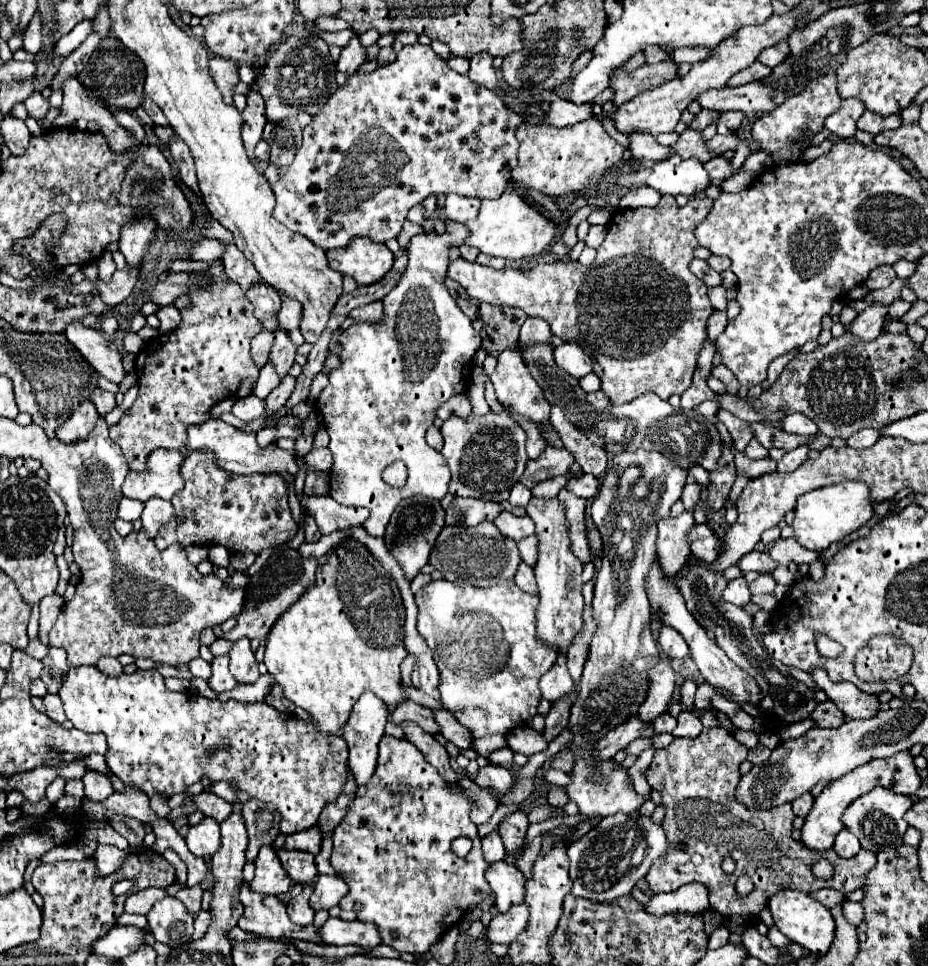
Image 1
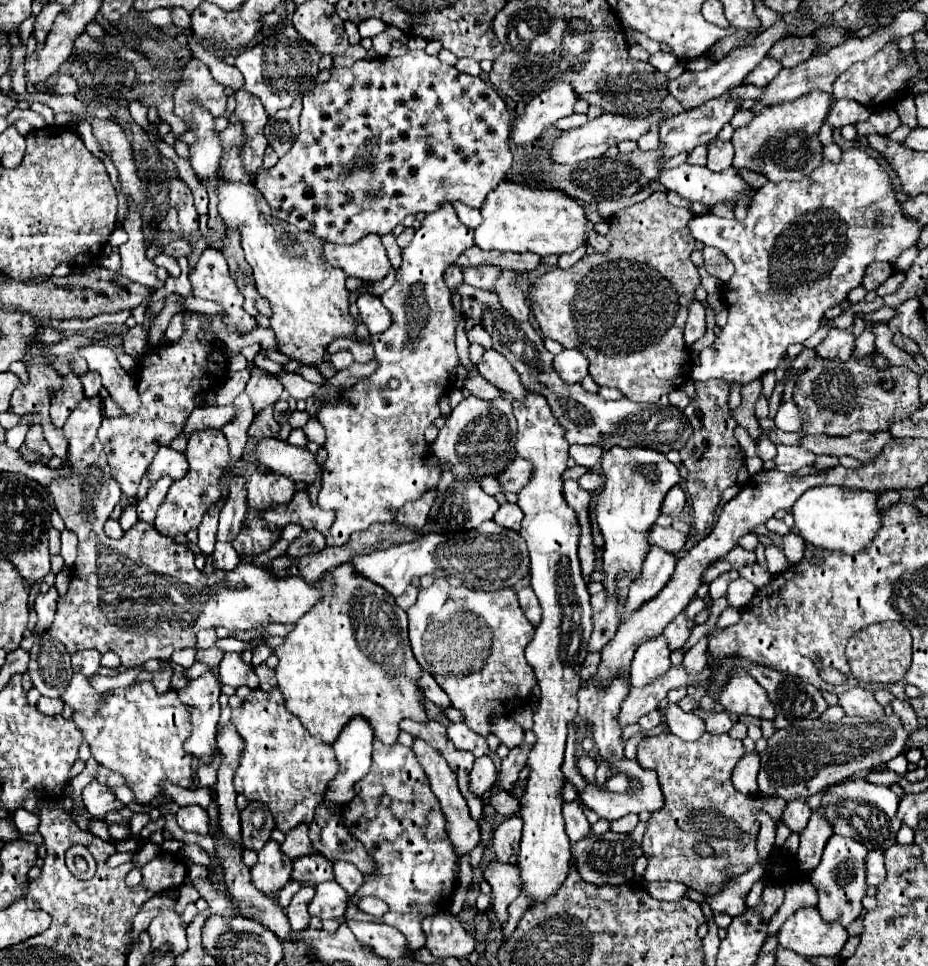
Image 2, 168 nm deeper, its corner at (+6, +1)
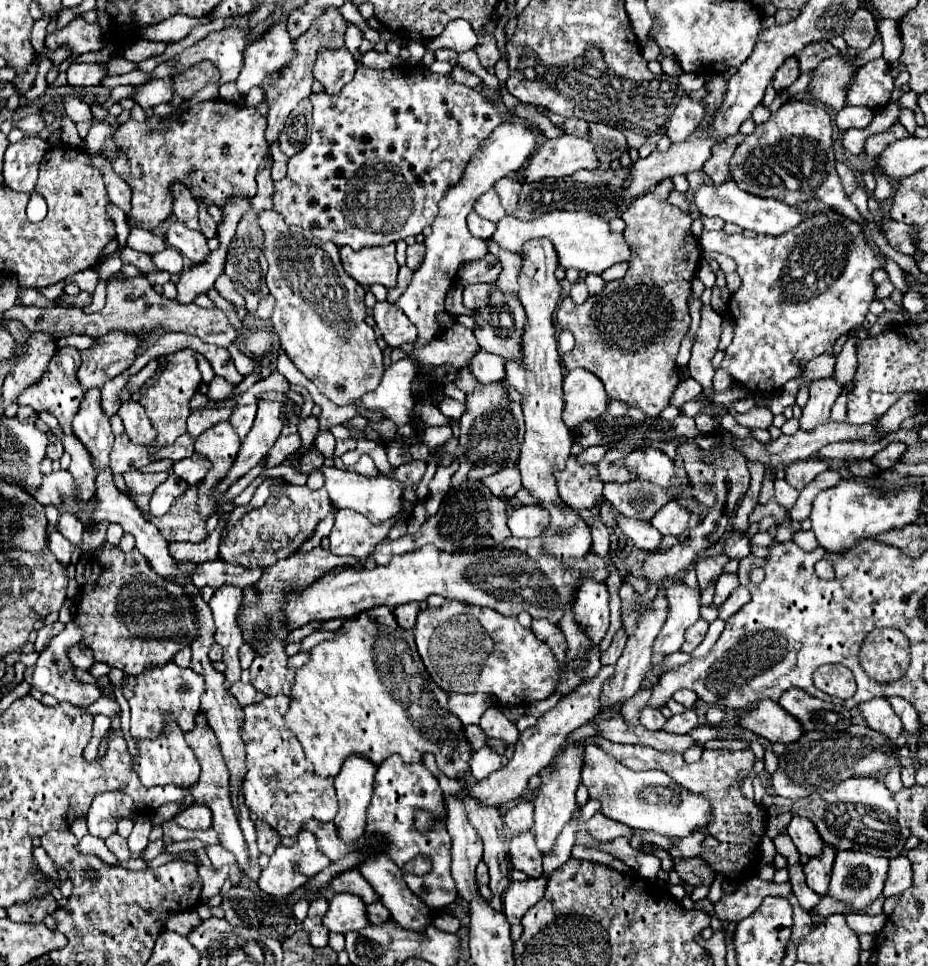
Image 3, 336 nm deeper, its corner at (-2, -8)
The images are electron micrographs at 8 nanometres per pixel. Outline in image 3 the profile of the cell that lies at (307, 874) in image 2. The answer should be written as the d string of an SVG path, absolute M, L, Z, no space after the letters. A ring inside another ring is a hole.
M360 871L342 873L342 877L340 877L340 893L342 893L342 891L348 891L348 893L354 893L354 895L362 897L362 901L364 901L366 905L370 905L370 903L374 903L374 901L380 899Z

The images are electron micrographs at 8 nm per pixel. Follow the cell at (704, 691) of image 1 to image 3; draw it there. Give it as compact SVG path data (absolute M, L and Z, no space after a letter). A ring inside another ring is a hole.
M688 709L680 715L672 715L666 723L664 723L664 731L668 733L690 733L694 727L698 725L698 717L694 713L694 709Z

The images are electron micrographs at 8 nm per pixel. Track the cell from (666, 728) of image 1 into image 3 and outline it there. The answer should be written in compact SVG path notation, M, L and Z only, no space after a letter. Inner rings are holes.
M642 707L638 719L650 731L660 731L662 725L666 723L666 717L660 713L660 709L654 709L654 707Z

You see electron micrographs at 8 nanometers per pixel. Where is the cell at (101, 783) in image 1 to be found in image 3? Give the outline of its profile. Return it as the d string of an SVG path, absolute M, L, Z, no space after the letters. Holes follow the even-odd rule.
M122 791L100 793L90 805L90 811L86 815L86 825L90 835L98 839L106 839L116 831L116 823L122 817L136 819L132 799Z

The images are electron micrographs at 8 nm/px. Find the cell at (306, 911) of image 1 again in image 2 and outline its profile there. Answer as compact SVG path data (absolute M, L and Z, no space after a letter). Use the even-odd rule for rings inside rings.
M302 886L300 892L292 898L290 906L286 908L286 916L290 920L290 926L294 930L302 930L308 926L310 914L308 914L308 902L314 898L314 888L312 886Z

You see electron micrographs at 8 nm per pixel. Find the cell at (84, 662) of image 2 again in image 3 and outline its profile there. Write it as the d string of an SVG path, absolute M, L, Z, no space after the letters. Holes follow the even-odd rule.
M78 643L72 649L68 649L68 657L70 657L70 663L74 667L84 669L84 671L88 671L92 667L92 663L94 663L94 655L90 653L90 649L84 643Z

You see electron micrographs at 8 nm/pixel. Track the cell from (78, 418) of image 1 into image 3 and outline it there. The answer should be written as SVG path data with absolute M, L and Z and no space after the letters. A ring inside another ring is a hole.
M76 347L58 349L54 353L54 357L50 359L50 363L48 363L44 375L40 377L40 381L26 387L16 399L18 405L26 405L30 409L38 407L38 411L48 411L50 415L54 415L66 435L72 433L72 419L78 413L78 405L80 405L82 393L84 393L84 389L82 389L82 385L78 383L78 377L76 377L78 361L80 361L80 351Z

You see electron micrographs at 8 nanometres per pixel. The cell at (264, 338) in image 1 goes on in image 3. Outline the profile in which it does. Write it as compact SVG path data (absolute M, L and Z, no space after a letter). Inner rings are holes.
M234 407L230 409L200 409L200 411L194 411L190 417L188 417L188 433L192 437L198 437L204 429L216 425L218 421L222 419L230 419Z

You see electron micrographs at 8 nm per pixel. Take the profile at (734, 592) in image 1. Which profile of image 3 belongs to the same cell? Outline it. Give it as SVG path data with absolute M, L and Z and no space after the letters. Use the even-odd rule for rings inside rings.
M722 573L720 577L718 577L718 581L716 581L716 595L714 595L714 605L716 607L720 607L726 599L728 599L728 595L738 587L740 583L738 583L738 577L736 575L728 575L728 573Z

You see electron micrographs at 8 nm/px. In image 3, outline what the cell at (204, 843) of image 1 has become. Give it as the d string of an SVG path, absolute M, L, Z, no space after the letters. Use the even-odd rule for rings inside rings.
M192 803L186 809L182 809L174 821L184 829L210 829L212 827L212 813L206 805Z

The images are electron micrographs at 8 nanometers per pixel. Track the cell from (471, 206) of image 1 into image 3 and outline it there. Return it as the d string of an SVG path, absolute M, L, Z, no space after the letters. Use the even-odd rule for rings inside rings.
M472 211L468 215L468 229L474 237L480 237L480 239L490 239L496 231L496 223L490 223L488 219L480 217L476 211Z

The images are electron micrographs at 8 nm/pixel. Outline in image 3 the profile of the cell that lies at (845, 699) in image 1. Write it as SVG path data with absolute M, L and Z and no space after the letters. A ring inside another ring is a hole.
M870 699L860 703L860 711L868 721L868 727L874 731L884 733L888 739L896 741L902 733L902 721L900 717L894 713L892 705L888 703L888 699Z

